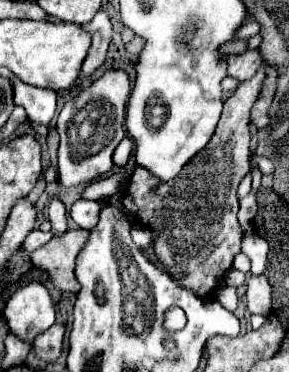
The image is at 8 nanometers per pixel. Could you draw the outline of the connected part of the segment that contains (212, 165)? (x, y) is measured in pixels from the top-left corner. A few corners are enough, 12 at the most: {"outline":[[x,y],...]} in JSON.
{"outline":[[264,62],[224,102],[210,144],[128,194],[168,274],[202,298],[240,252],[236,190]]}

